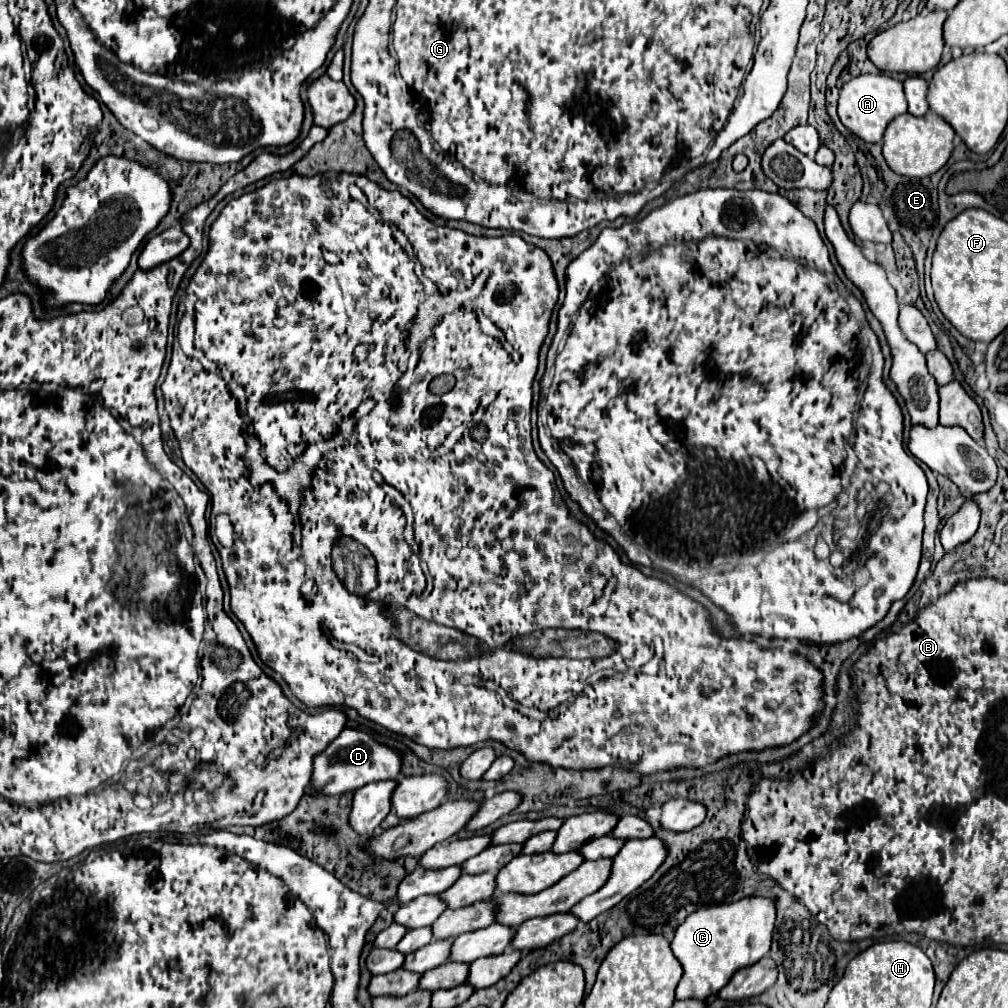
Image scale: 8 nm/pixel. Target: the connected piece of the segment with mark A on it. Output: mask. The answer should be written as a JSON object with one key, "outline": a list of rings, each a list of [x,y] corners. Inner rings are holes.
{"outline":[[[863,74],[849,80],[839,92],[839,118],[841,122],[865,142],[881,142],[885,128],[895,116],[907,112],[907,98],[903,84],[885,74]]]}

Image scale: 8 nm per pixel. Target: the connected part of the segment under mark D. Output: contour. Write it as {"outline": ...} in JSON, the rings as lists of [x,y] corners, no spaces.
{"outline":[[[345,728],[341,732],[341,736],[337,736],[337,740],[333,740],[323,754],[315,756],[313,776],[311,776],[311,794],[355,792],[357,788],[361,788],[369,782],[397,778],[401,764],[403,764],[403,754],[397,748],[377,742],[373,736],[369,736],[363,730]]]}

